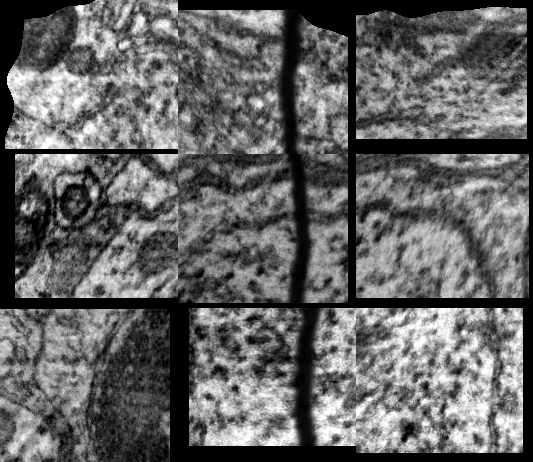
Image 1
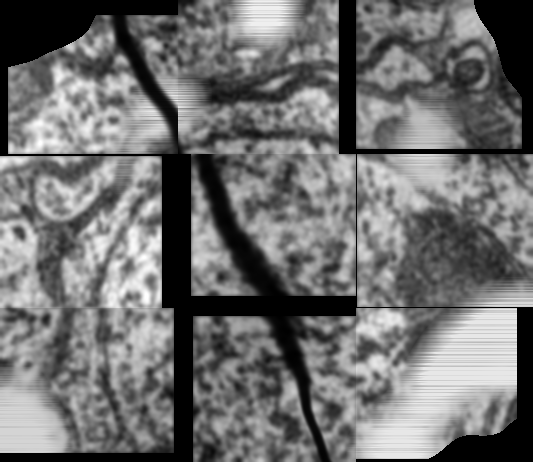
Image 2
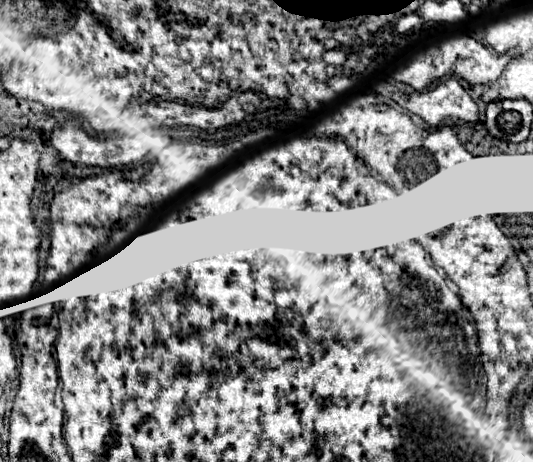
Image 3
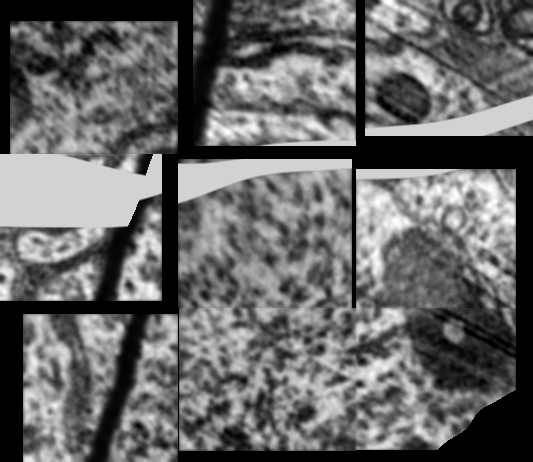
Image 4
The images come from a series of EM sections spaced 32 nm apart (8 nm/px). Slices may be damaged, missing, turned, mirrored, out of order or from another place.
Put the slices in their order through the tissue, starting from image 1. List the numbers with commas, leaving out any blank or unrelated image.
1, 3, 2, 4

